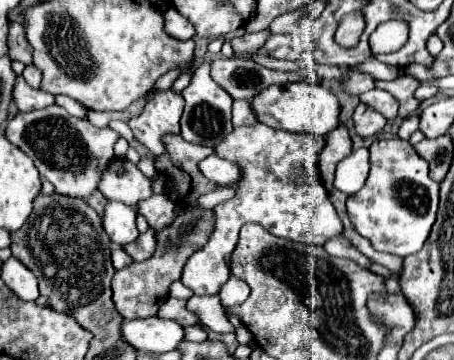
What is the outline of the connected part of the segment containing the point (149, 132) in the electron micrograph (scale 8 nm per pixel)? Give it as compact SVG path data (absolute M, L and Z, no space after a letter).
M167 89L167 91L151 91L151 93L147 93L145 95L145 107L143 107L143 111L139 113L139 115L135 115L135 117L131 117L129 121L127 121L127 125L129 125L129 129L133 131L133 135L135 135L135 139L141 143L141 145L145 145L153 155L161 155L165 149L163 149L163 143L161 143L161 137L165 135L165 133L179 133L179 121L181 121L181 115L183 115L183 105L185 105L185 101L183 101L183 97L177 93L177 91L173 91L173 89Z

